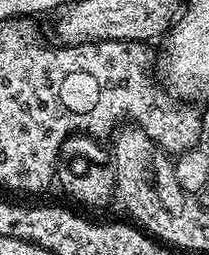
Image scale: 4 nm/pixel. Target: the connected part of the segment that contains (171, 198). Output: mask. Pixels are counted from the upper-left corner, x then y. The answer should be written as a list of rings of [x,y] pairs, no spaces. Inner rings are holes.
[[[135,125],[118,130],[114,139],[111,160],[115,169],[116,196],[118,199],[120,197],[126,211],[132,216],[129,217],[148,232],[155,229],[155,215],[167,215],[173,205],[183,205],[182,187],[175,175],[174,160]]]

